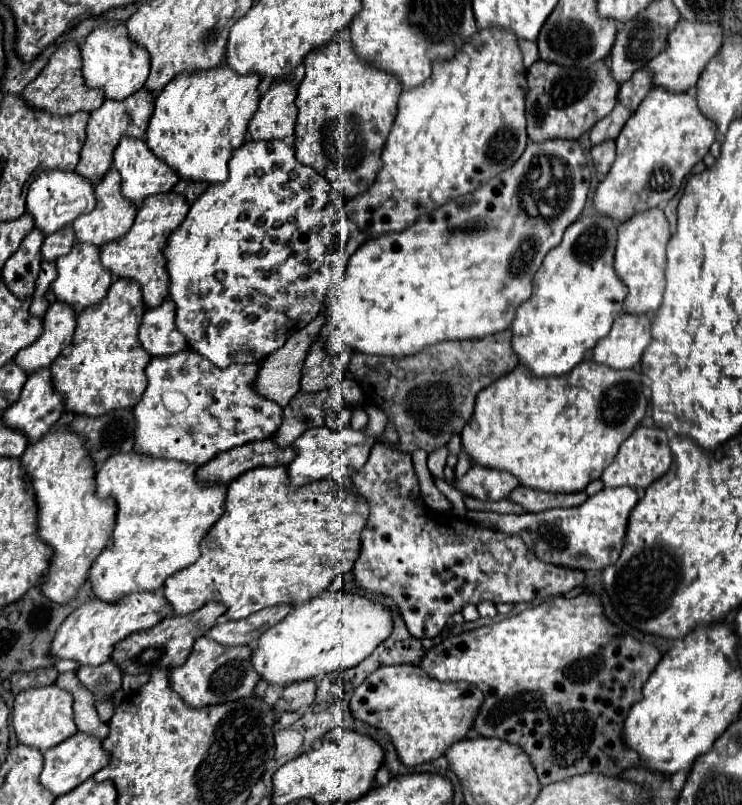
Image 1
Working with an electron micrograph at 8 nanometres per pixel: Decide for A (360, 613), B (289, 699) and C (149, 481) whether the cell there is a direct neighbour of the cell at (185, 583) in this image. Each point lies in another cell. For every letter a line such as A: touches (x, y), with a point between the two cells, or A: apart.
A: touches (315, 596)
B: apart
C: touches (200, 541)

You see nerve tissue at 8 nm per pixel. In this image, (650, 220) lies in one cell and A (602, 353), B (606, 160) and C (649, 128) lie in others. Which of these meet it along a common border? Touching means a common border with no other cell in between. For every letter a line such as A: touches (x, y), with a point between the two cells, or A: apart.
A: touches (636, 314)
B: apart
C: touches (640, 212)

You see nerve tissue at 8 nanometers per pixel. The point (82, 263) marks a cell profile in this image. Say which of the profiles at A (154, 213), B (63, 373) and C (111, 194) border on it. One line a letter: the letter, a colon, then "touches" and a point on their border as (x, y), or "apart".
A: touches (103, 265)
B: touches (100, 301)
C: touches (88, 243)

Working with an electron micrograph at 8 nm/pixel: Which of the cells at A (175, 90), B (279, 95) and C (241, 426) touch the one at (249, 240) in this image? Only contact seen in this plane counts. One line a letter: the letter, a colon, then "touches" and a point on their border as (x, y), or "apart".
A: touches (228, 163)
B: touches (264, 139)
C: touches (215, 364)

